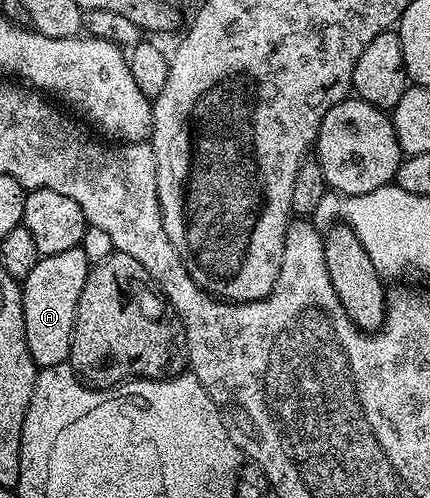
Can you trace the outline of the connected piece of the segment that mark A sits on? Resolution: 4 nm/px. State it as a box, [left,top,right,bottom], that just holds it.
[22,247,89,370]

